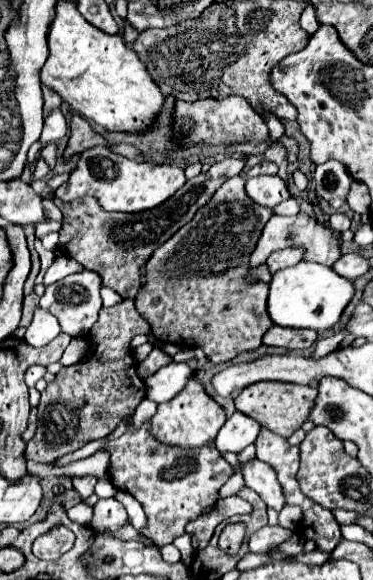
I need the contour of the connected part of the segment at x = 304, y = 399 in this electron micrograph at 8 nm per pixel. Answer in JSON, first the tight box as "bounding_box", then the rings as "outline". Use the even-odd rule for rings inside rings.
{"bounding_box":[235,381,317,439],"outline":[[[261,381],[261,383],[253,383],[241,391],[235,397],[235,407],[239,413],[259,421],[261,425],[269,427],[273,433],[287,439],[289,435],[293,435],[293,431],[297,431],[309,419],[313,399],[317,399],[317,389],[313,389],[313,387],[281,383],[281,381]]]}

